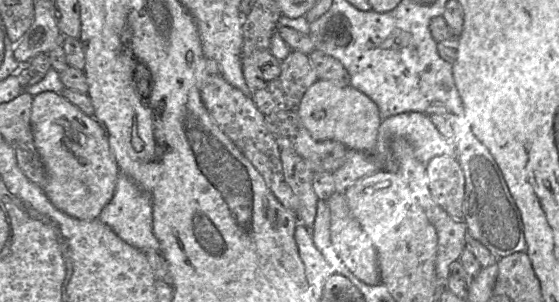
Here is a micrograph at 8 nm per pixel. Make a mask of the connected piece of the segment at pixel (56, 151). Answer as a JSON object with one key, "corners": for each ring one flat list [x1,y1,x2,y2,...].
{"corners":[[44,91,33,97,31,127,36,149,46,170,47,182,43,191,48,199,72,218,96,220,111,201,120,175,100,124,61,94]]}

